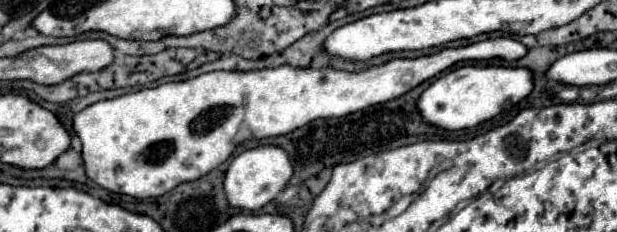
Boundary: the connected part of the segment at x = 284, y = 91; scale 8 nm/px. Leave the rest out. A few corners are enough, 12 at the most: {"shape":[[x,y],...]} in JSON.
{"shape":[[509,36],[359,72],[205,72],[73,116],[87,176],[157,198],[245,140],[395,100]]}

